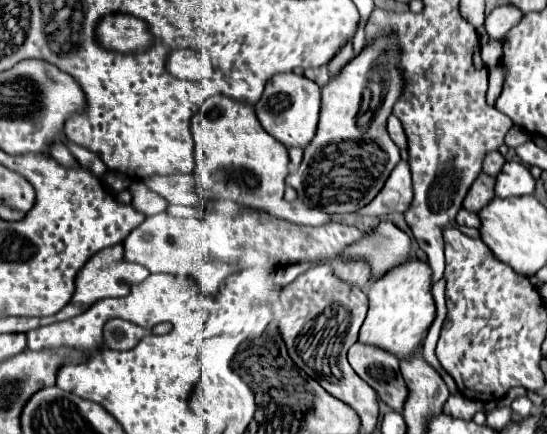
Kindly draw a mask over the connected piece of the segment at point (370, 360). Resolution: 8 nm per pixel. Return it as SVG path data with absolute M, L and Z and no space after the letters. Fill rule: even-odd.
M362 342L352 344L348 356L354 372L368 382L392 410L400 412L406 402L406 384L398 368L398 358L388 350Z

